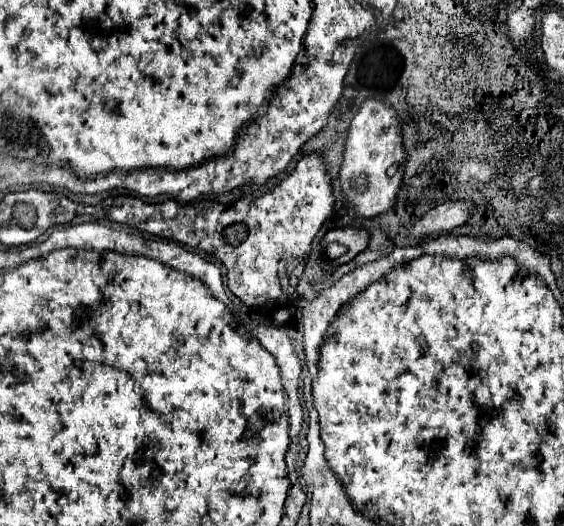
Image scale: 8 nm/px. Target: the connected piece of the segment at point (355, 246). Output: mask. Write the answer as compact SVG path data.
M335 228L335 230L329 230L325 234L325 238L321 240L321 248L325 248L331 242L339 242L339 244L343 244L347 248L343 258L339 260L341 264L347 264L349 260L353 260L359 252L363 252L367 248L369 236L361 228Z

